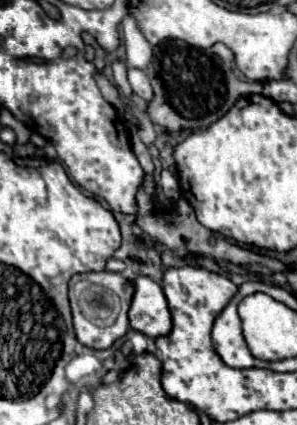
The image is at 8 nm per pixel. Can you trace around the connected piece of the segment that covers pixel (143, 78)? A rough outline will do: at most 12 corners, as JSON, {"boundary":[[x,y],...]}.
{"boundary":[[128,70],[134,94],[152,100],[152,86],[144,70]]}

